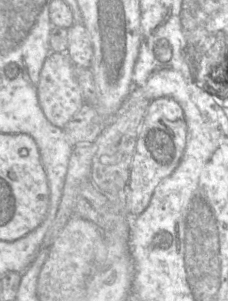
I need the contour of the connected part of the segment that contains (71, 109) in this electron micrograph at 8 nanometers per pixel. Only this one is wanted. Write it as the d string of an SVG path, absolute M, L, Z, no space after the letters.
M51 51L38 83L38 101L46 118L63 128L85 103L74 77L74 64L66 53Z

